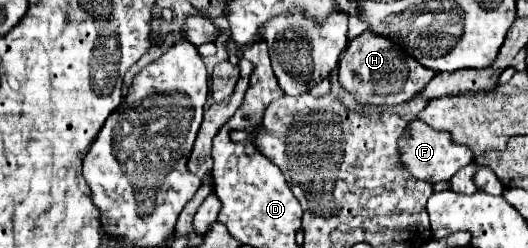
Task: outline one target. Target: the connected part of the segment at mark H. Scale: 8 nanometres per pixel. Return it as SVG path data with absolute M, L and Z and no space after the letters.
M371 30L349 40L347 50L341 54L339 60L339 82L361 104L395 106L407 102L413 96L417 96L419 90L423 90L423 86L431 82L433 76L433 70L425 68L413 56L405 54L405 50L399 50L399 46L395 46L389 38L371 34Z

